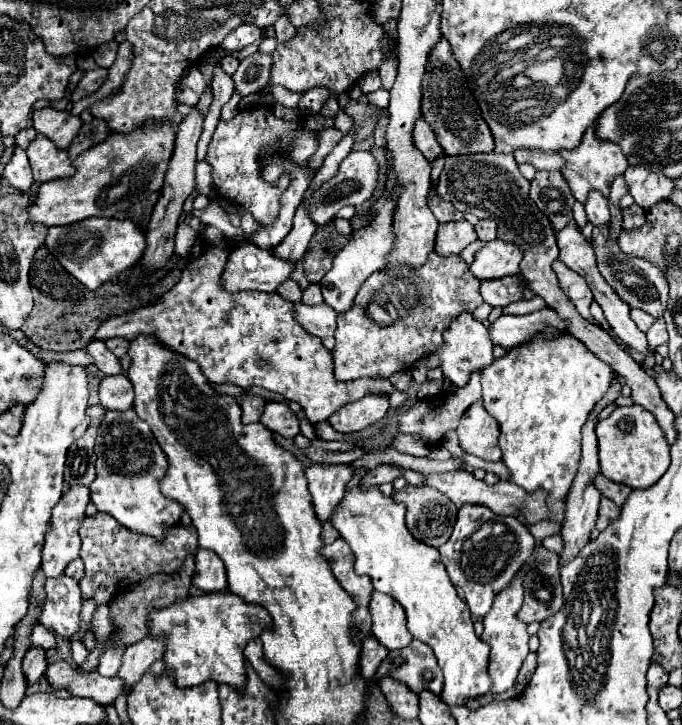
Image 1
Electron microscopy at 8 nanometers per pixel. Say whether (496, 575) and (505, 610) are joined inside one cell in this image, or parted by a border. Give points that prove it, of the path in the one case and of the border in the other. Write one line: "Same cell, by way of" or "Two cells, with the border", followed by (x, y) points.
Two cells, with the border (482, 619), (492, 609), (495, 597), (502, 590), (504, 590), (504, 588), (507, 588), (510, 585), (510, 582), (516, 577), (516, 574), (521, 570)

